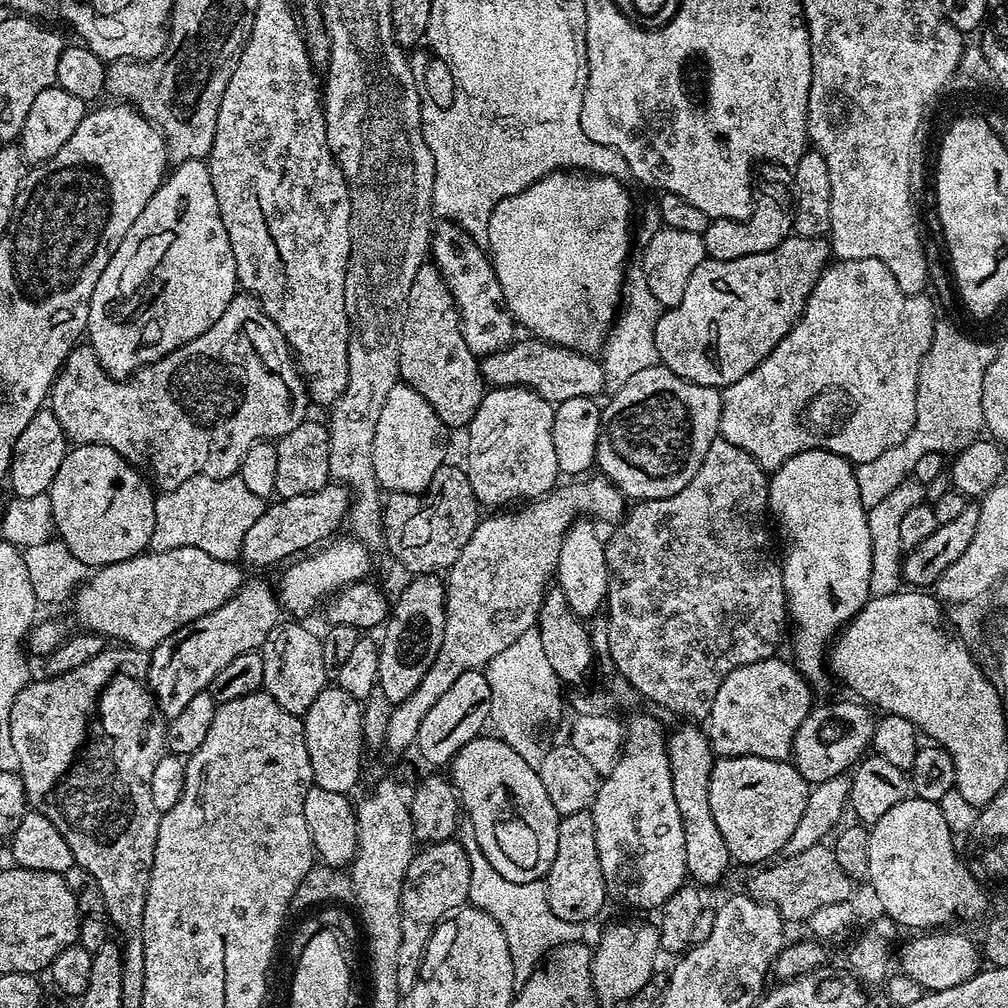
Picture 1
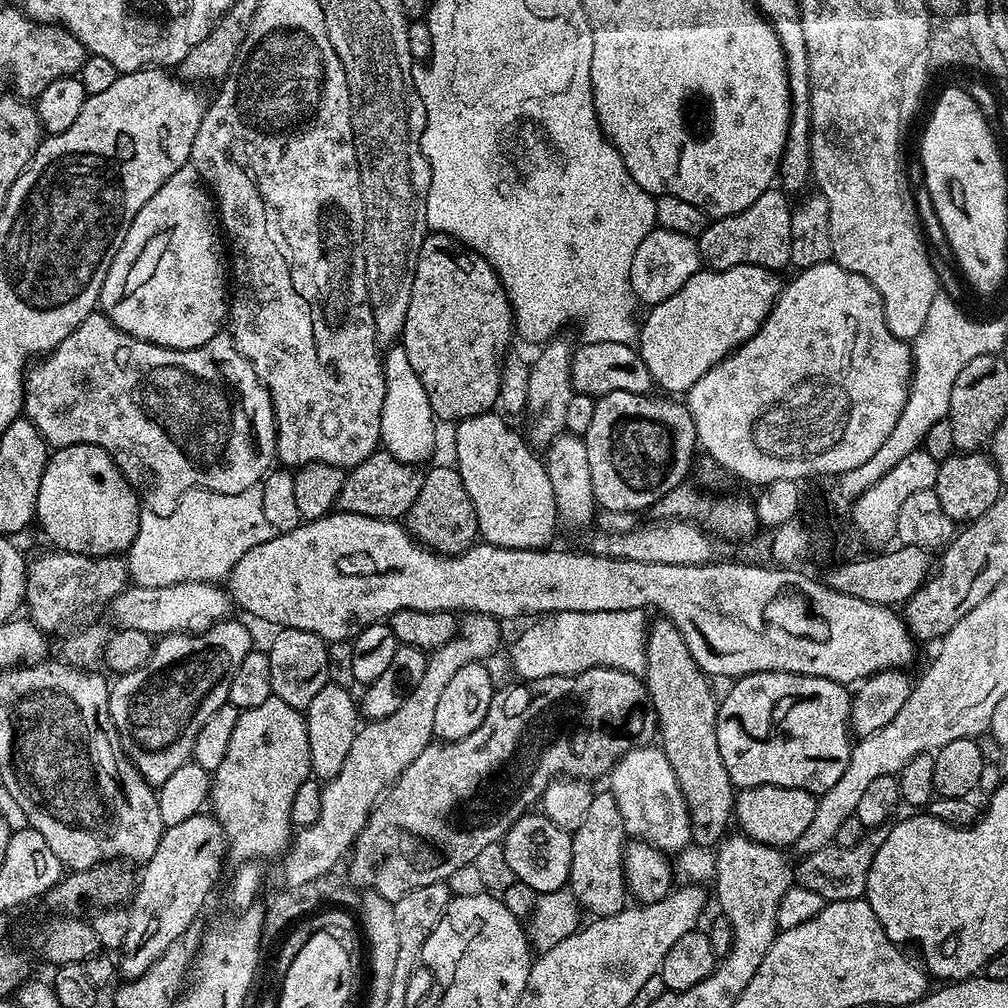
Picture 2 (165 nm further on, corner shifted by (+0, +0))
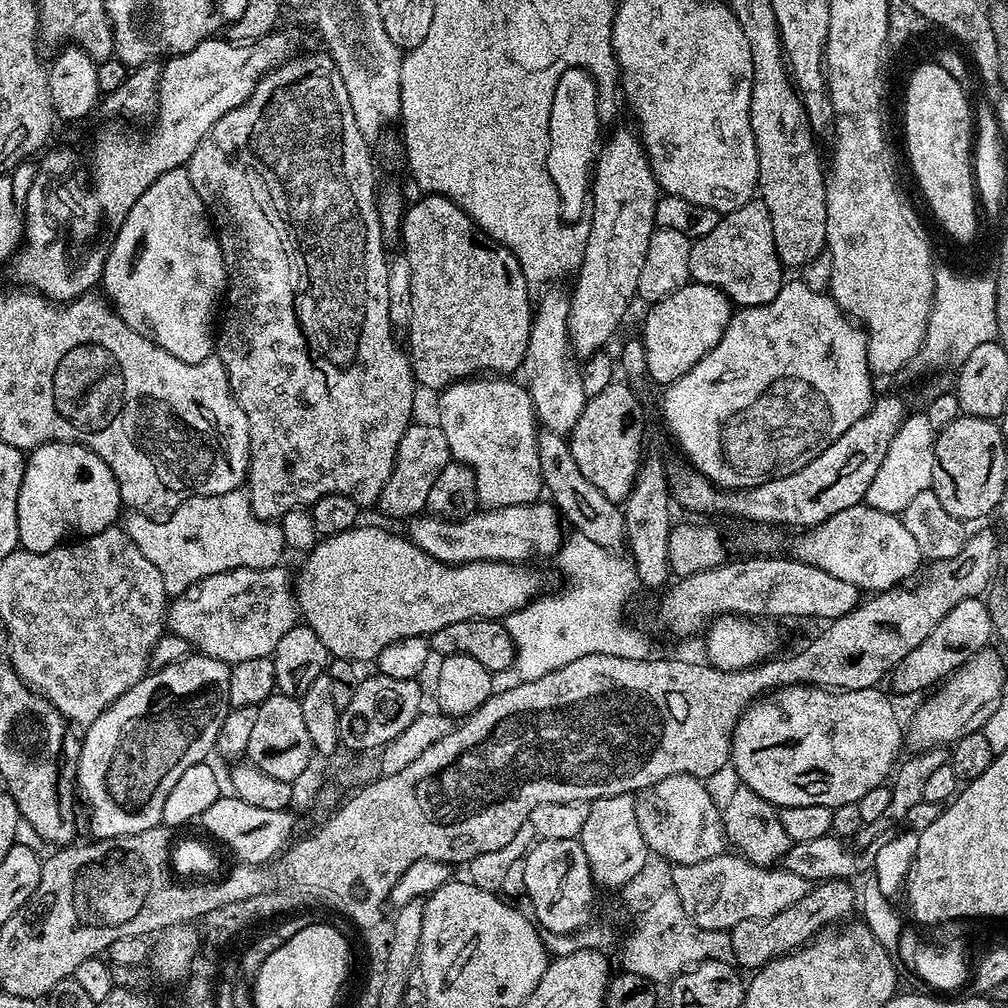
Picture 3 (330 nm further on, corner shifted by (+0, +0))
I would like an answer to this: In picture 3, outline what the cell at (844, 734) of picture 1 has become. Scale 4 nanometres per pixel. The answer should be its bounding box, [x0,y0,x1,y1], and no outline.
[891,596,994,696]

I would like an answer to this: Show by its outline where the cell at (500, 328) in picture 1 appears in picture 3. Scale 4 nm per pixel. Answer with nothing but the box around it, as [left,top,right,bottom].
[537,431,625,550]

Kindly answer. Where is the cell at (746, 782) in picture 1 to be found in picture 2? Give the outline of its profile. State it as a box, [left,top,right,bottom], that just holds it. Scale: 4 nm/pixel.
[734,786,817,849]

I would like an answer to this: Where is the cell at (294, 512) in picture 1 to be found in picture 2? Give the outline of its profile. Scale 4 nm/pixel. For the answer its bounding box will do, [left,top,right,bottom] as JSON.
[336,450,424,520]

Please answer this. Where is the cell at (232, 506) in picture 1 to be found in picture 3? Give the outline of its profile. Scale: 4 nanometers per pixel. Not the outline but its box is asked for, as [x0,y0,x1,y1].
[122,487,286,598]

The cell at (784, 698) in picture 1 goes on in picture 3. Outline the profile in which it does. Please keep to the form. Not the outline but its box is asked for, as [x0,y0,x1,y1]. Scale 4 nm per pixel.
[730,684,906,809]

